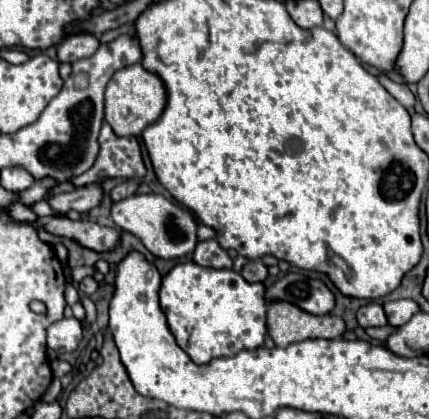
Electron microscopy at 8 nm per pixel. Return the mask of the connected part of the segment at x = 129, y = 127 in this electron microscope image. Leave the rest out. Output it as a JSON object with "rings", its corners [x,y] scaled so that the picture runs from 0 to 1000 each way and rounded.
{"rings":[[[326,150],[270,169],[247,208],[242,232],[242,289],[280,327],[308,322],[322,327],[350,294],[359,294],[387,251],[387,212],[368,179],[331,165]]]}

